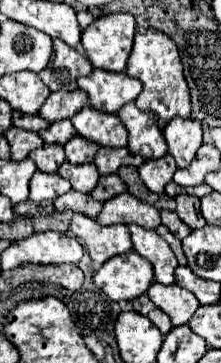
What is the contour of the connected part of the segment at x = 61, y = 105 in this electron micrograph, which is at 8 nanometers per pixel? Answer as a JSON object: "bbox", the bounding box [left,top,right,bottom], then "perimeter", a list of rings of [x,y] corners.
{"bbox":[39,90,89,122],"perimeter":[[[73,90],[73,92],[51,92],[49,98],[43,102],[39,116],[45,118],[47,122],[57,122],[57,120],[65,120],[65,118],[73,118],[75,112],[79,112],[85,104],[89,102],[87,92],[83,90]]]}

